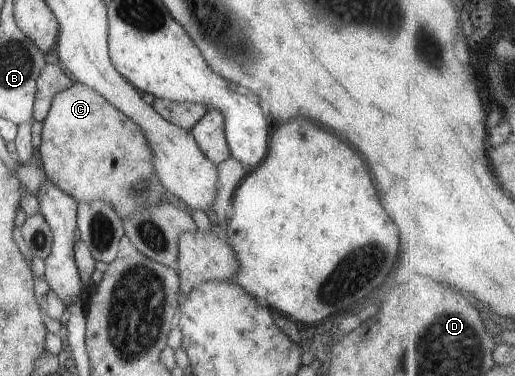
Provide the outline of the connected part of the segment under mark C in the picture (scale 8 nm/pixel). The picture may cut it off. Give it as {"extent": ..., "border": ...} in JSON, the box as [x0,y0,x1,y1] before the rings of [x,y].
{"extent":[37,82,171,221],"border":[[[75,82],[59,91],[52,98],[46,117],[41,123],[37,151],[43,172],[60,191],[71,195],[77,202],[105,201],[122,221],[134,214],[138,207],[141,210],[161,201],[171,200],[168,191],[155,174],[153,155],[143,131],[88,86]]]}

